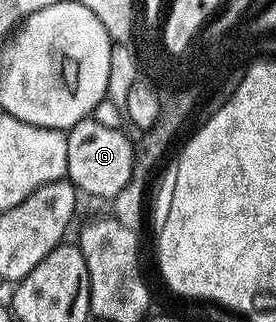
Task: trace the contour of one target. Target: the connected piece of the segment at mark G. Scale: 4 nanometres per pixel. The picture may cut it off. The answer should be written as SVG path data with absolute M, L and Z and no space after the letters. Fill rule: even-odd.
M87 118L76 122L66 132L68 142L68 166L66 176L79 193L99 196L107 202L129 184L133 176L135 141L125 136L122 128L104 126L99 120Z

